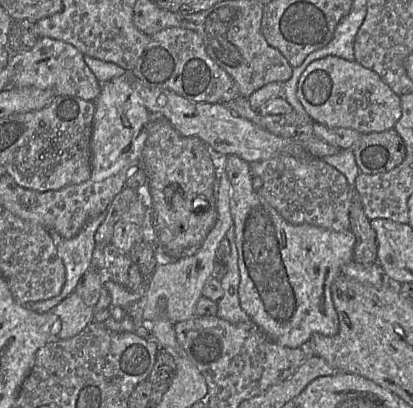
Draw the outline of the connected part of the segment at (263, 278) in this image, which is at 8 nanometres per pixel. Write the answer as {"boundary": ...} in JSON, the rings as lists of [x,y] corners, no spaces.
{"boundary":[[[228,155],[220,161],[221,166],[226,171],[231,184],[230,212],[233,218],[235,240],[238,250],[238,266],[240,273],[240,283],[238,288],[240,305],[248,314],[253,323],[264,333],[276,341],[278,344],[289,348],[306,348],[310,337],[314,333],[325,336],[334,336],[339,331],[339,318],[332,301],[331,286],[334,280],[342,273],[342,267],[353,261],[355,237],[349,229],[347,231],[331,231],[318,226],[302,224],[293,225],[287,222],[261,195],[253,188],[250,164],[236,155]]]}

